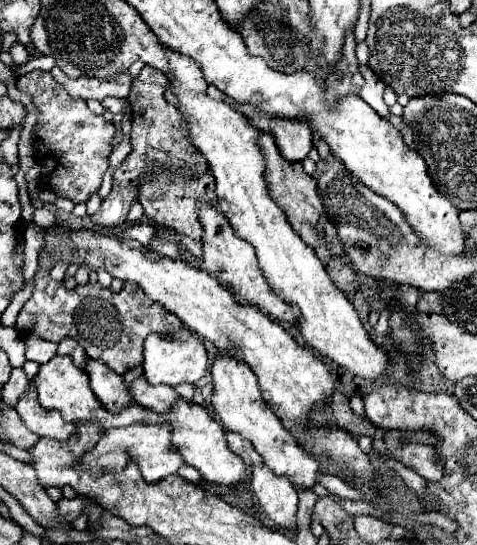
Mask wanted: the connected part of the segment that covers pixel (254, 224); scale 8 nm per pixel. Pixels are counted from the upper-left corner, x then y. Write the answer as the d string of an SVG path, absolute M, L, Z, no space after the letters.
M171 50L167 56L175 76L175 80L169 82L169 88L179 98L191 144L207 158L209 168L217 180L217 208L227 216L233 232L255 248L259 268L263 270L263 276L275 294L279 294L283 302L299 308L297 328L301 330L305 342L321 356L331 358L335 364L359 378L373 380L385 374L387 354L373 344L361 326L353 304L331 282L325 266L315 256L315 250L295 234L287 222L285 212L271 198L269 184L265 180L265 158L257 142L259 132L249 126L241 112L203 94L207 82L195 60Z

